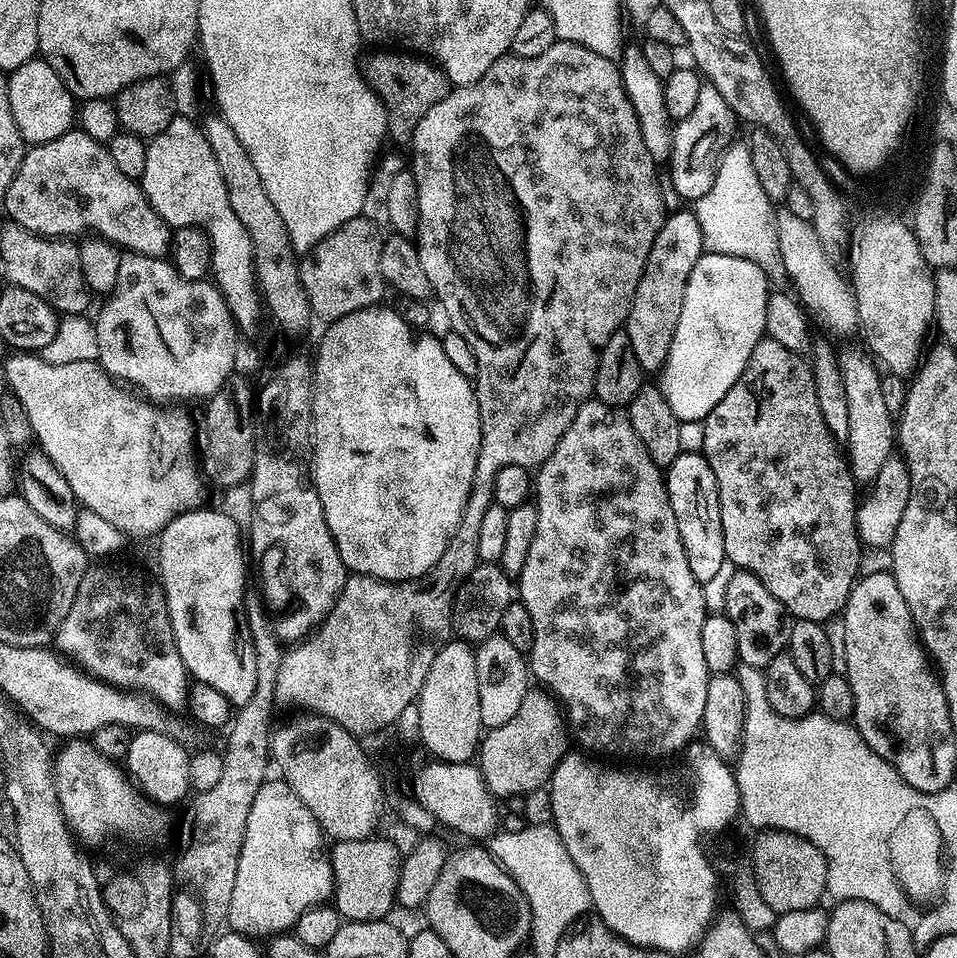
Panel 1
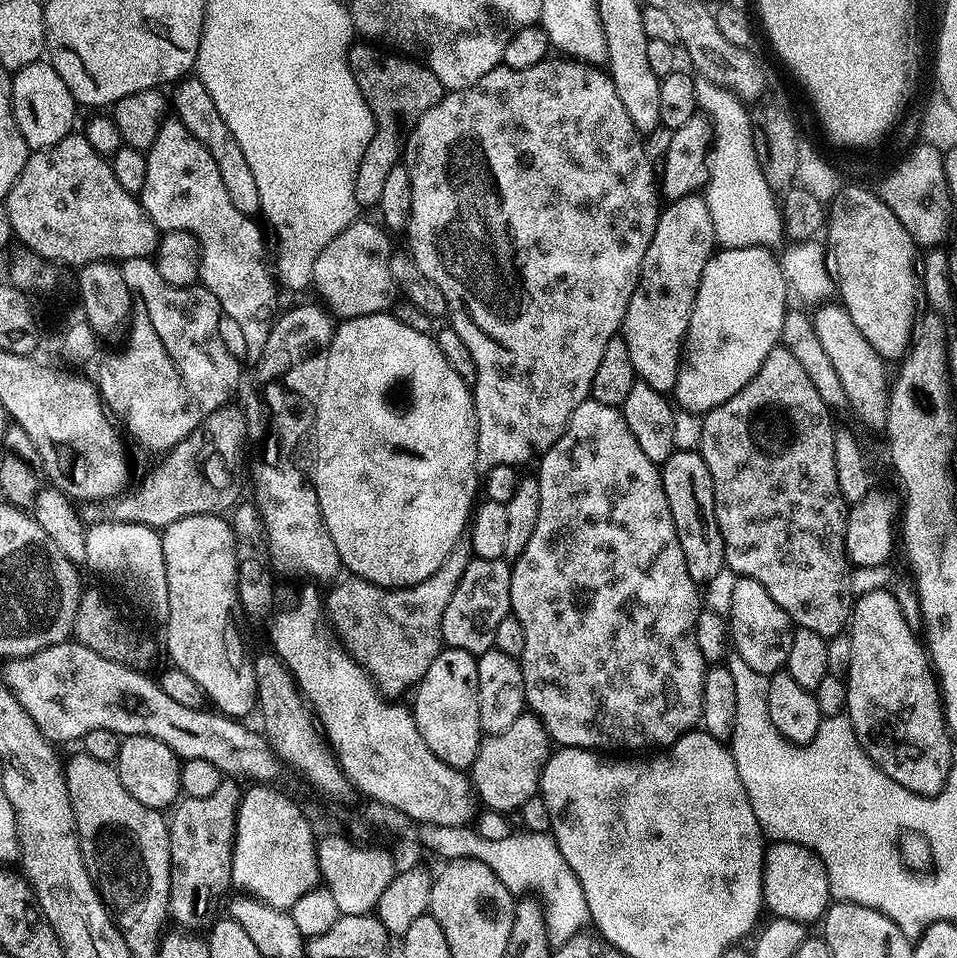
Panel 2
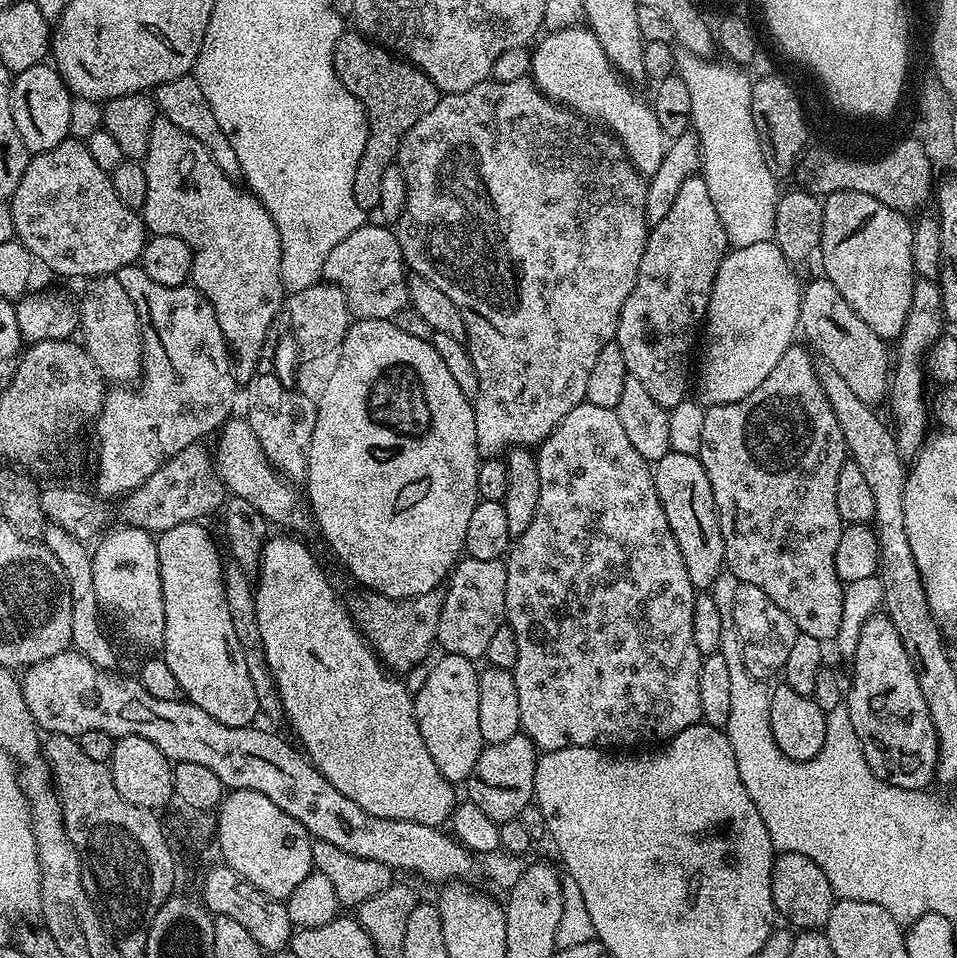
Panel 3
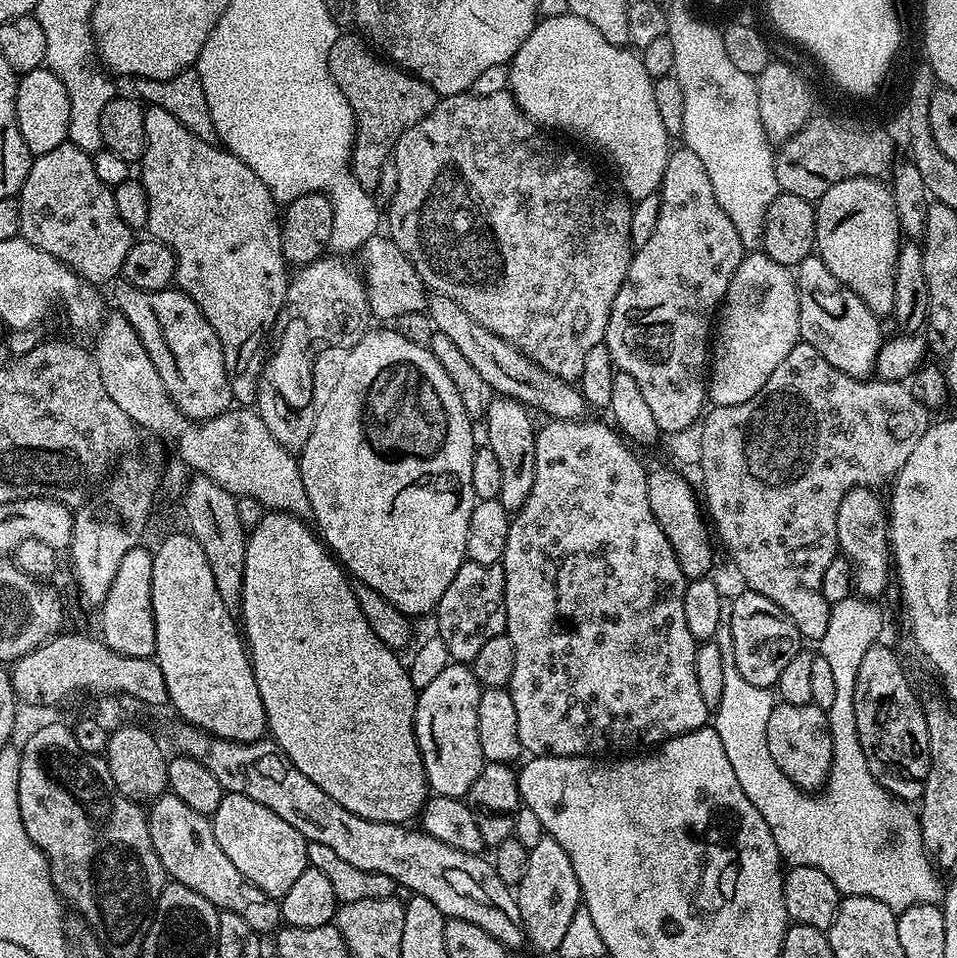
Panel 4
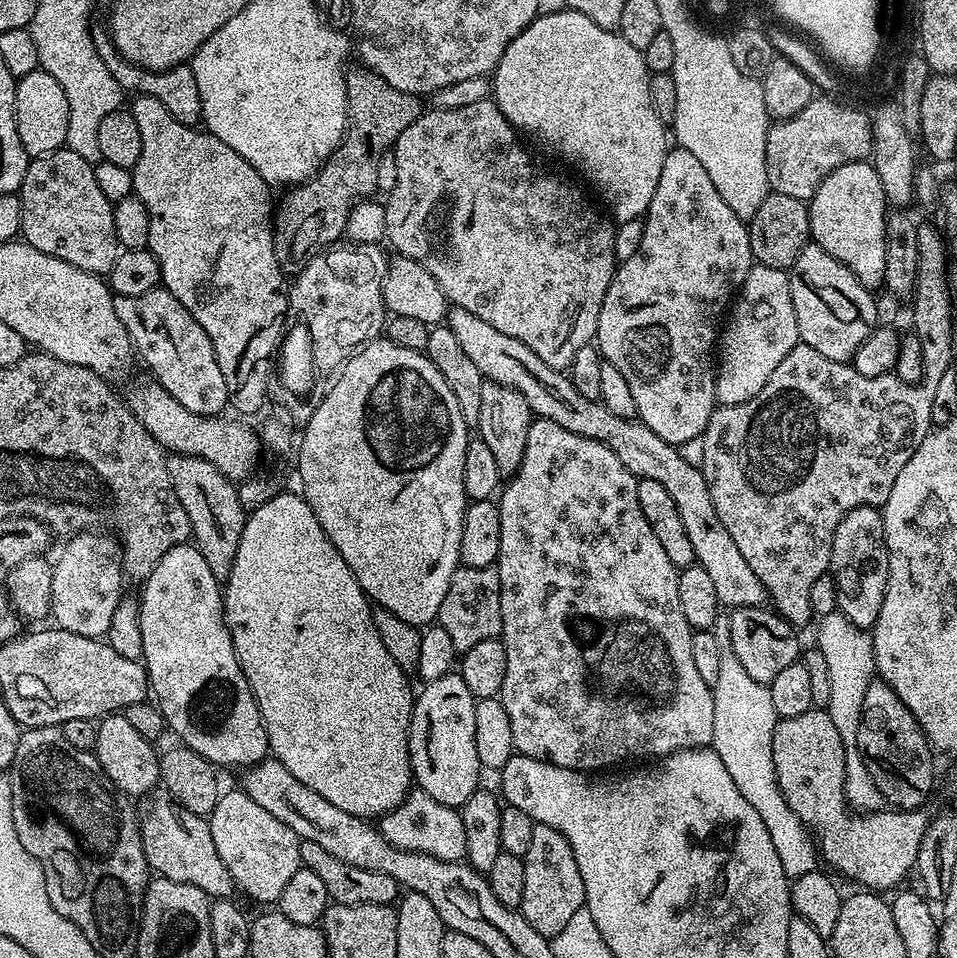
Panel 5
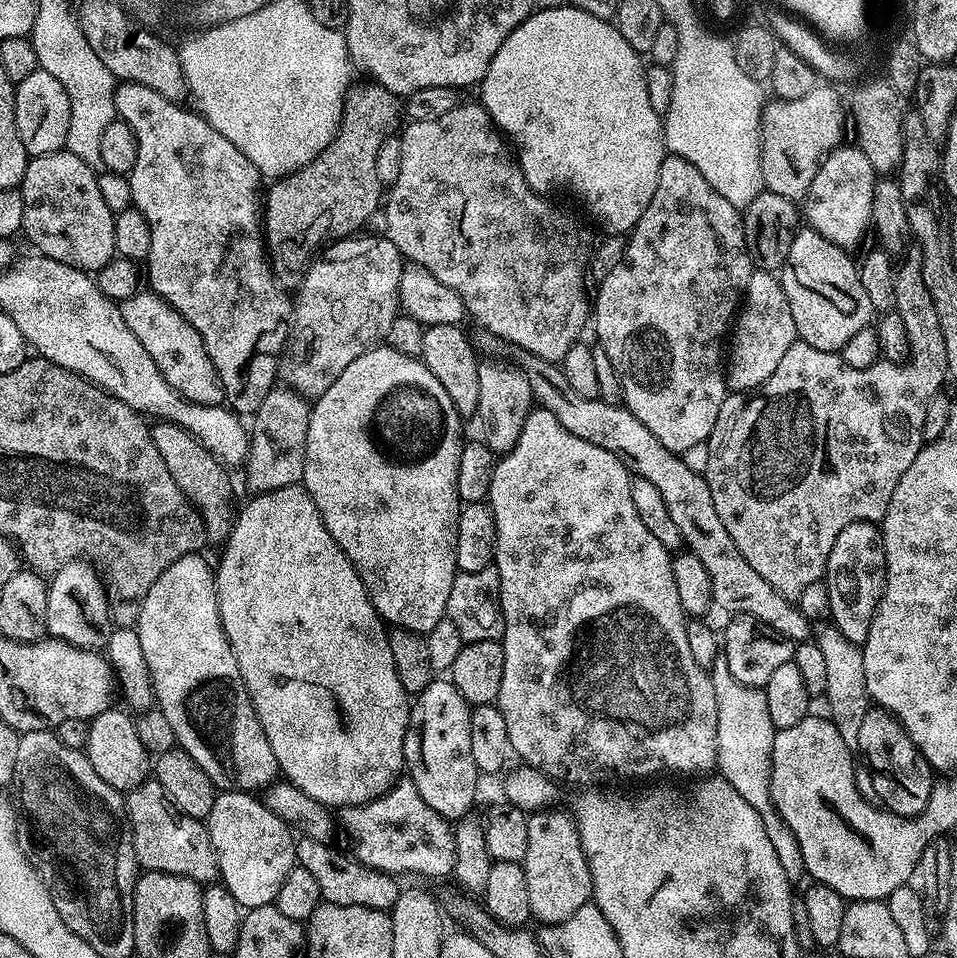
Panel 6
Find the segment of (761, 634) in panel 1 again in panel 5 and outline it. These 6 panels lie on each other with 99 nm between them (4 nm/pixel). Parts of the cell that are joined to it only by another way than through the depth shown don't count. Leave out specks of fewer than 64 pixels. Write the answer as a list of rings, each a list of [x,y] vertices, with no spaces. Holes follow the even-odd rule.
[[[771,607],[731,609],[730,642],[734,646],[734,654],[738,654],[738,662],[742,662],[746,674],[750,674],[754,682],[767,686],[784,667],[797,663],[802,643],[796,636],[799,636],[797,629]]]

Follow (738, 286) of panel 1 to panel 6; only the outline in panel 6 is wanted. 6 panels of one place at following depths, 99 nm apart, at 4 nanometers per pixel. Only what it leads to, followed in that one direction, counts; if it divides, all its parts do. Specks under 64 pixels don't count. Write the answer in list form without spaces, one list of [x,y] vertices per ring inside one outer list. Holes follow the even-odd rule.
[[[763,270],[753,271],[750,286],[744,292],[742,307],[730,332],[732,353],[726,356],[727,387],[733,392],[759,388],[770,374],[774,374],[774,370],[778,370],[786,350],[790,350],[797,339],[794,314],[790,314],[790,302],[786,298],[786,290],[780,285],[779,275]]]

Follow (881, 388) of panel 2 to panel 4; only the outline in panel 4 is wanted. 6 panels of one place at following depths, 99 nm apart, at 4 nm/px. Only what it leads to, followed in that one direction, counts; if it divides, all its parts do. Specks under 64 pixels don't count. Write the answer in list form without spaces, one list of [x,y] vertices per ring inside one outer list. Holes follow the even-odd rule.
[[[819,255],[807,256],[795,269],[794,275],[796,288],[800,292],[798,302],[800,303],[801,341],[814,346],[814,350],[818,350],[818,354],[822,354],[822,358],[826,358],[826,362],[830,362],[830,366],[842,370],[842,374],[853,376],[859,380],[871,377],[876,370],[876,359],[882,343],[881,317],[874,315],[870,306],[866,306],[866,302],[862,302],[862,298],[858,298],[858,294],[854,294],[854,290],[850,290],[845,284],[838,282],[838,278],[834,278],[834,274],[830,274],[830,270],[826,270]]]

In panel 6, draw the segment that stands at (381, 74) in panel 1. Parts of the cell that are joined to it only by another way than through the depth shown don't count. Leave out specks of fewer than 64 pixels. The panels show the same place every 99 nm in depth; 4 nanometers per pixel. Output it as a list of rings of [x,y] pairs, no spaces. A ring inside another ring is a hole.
[[[353,83],[344,95],[344,109],[336,137],[306,166],[294,170],[288,176],[271,181],[272,189],[262,200],[262,231],[266,245],[266,255],[276,281],[285,290],[299,289],[304,273],[313,259],[312,251],[323,249],[329,242],[335,242],[359,233],[360,228],[371,221],[372,215],[382,204],[382,185],[375,170],[379,148],[388,136],[397,131],[402,120],[402,104],[396,93],[386,90],[381,84]]]

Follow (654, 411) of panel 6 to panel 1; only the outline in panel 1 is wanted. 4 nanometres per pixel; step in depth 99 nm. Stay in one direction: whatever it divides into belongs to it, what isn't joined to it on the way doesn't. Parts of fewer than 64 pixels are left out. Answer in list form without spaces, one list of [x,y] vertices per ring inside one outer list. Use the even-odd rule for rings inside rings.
[[[695,211],[665,215],[662,230],[658,230],[658,238],[654,238],[654,246],[650,246],[650,258],[646,258],[642,278],[638,278],[638,290],[626,321],[630,346],[645,373],[659,373],[664,366],[674,326],[678,326],[678,314],[682,312],[682,294],[686,294],[690,270],[694,270],[694,262],[698,262],[705,251]]]

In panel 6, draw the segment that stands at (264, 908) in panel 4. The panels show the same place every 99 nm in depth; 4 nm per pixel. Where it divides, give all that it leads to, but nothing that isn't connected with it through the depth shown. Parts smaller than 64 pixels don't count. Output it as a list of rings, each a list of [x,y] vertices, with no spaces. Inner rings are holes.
[[[155,778],[145,780],[127,793],[126,815],[128,827],[132,829],[136,862],[141,869],[178,874],[197,880],[202,886],[213,883],[219,877],[220,867],[207,823],[190,818],[190,814],[182,814],[182,810],[172,805],[166,790],[162,790]]]

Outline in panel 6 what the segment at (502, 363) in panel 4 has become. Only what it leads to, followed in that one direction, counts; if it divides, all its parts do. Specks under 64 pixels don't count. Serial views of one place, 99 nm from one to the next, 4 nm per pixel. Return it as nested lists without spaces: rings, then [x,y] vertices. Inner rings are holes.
[[[527,354],[521,357],[518,362],[528,376],[532,398],[537,405],[550,410],[570,434],[578,434],[578,438],[586,438],[586,442],[610,450],[618,462],[628,467],[632,476],[646,478],[646,482],[662,493],[662,502],[666,502],[670,518],[674,518],[678,525],[681,541],[687,551],[698,554],[702,566],[706,566],[706,574],[710,574],[712,598],[717,609],[725,608],[728,614],[758,618],[793,642],[807,640],[813,635],[813,625],[800,613],[799,607],[789,597],[774,590],[774,586],[770,586],[770,582],[766,582],[766,578],[742,558],[742,550],[734,546],[734,538],[730,538],[726,526],[722,526],[722,518],[718,518],[718,510],[714,510],[710,486],[701,473],[686,466],[683,455],[666,450],[666,446],[662,446],[662,442],[658,442],[658,438],[654,438],[654,434],[650,434],[650,430],[646,430],[623,403],[607,404],[602,399],[582,398],[582,394],[575,392],[570,382],[566,382],[566,374],[559,363]]]

